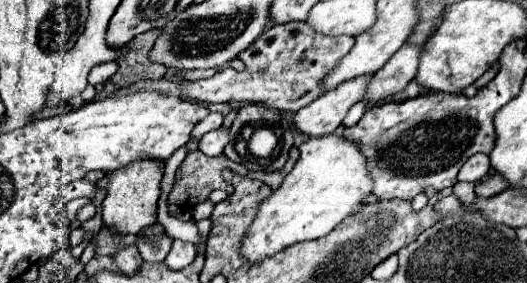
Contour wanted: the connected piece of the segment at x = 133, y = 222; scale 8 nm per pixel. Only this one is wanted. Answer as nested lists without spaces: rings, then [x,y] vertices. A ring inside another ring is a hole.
[[[142,159],[112,171],[108,183],[108,195],[102,201],[104,227],[108,227],[116,235],[138,235],[140,231],[144,231],[144,227],[156,223],[160,179],[162,179],[162,163],[152,159]]]

